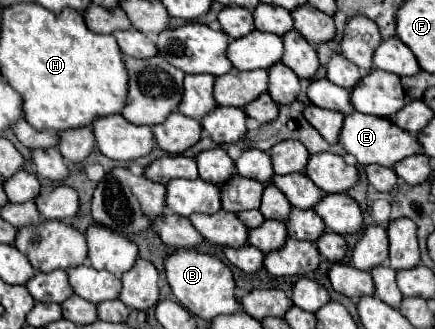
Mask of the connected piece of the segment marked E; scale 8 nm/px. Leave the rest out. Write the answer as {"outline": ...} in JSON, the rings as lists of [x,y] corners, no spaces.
{"outline":[[[351,112],[345,116],[343,128],[339,134],[339,142],[343,144],[347,154],[355,156],[355,160],[361,166],[381,164],[381,166],[391,168],[397,160],[419,154],[419,142],[415,136],[411,136],[409,132],[403,132],[401,128],[395,128],[395,124],[391,124],[391,120],[387,120],[387,118],[367,116],[367,114],[359,114],[359,112]]]}

